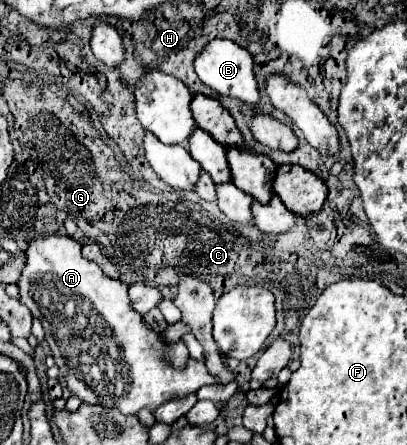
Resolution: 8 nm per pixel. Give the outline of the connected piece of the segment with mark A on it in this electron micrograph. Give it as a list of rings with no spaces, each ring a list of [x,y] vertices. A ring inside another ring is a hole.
[[[54,234],[54,236],[36,236],[36,238],[28,244],[28,248],[26,248],[26,266],[24,266],[22,278],[20,278],[20,282],[18,282],[20,302],[30,308],[32,316],[40,318],[40,322],[42,322],[42,326],[44,326],[44,332],[46,332],[46,342],[48,342],[48,346],[50,346],[50,350],[52,350],[52,356],[54,356],[54,360],[56,360],[56,366],[60,368],[60,374],[64,374],[64,378],[66,378],[66,386],[68,386],[70,394],[72,394],[72,396],[78,396],[82,402],[100,404],[100,406],[110,406],[110,408],[120,410],[124,416],[136,416],[136,414],[138,414],[140,410],[144,410],[144,408],[148,408],[150,412],[154,412],[156,408],[160,408],[162,404],[170,402],[172,398],[182,398],[182,396],[188,396],[188,394],[196,392],[196,390],[198,390],[200,386],[204,386],[204,384],[214,384],[214,378],[208,374],[204,362],[194,360],[194,358],[188,358],[186,368],[184,368],[184,370],[176,370],[176,368],[170,364],[170,360],[166,360],[166,354],[168,354],[169,351],[168,346],[163,345],[159,341],[160,336],[158,336],[158,332],[155,333],[153,330],[150,330],[146,324],[144,324],[142,316],[132,308],[132,302],[130,302],[130,296],[128,296],[128,286],[126,286],[124,282],[120,282],[120,280],[112,280],[112,278],[104,276],[96,262],[90,262],[90,260],[86,260],[86,258],[82,256],[80,248],[82,248],[82,246],[80,246],[76,240],[72,240],[70,236],[56,236],[56,234]]]

